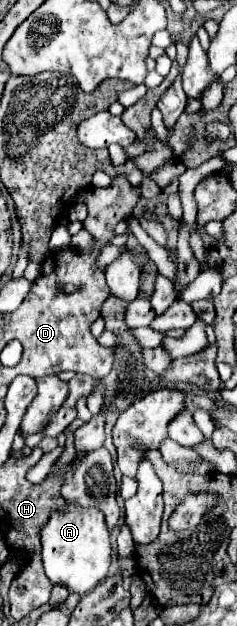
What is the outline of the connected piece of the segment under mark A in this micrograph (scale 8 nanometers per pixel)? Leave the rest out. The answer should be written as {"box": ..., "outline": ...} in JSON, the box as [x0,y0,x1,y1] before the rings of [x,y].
{"box":[41,503,111,595],"outline":[[[65,503],[65,509],[53,509],[49,521],[41,529],[41,557],[45,575],[53,585],[65,585],[71,593],[85,595],[95,589],[107,575],[111,565],[111,543],[101,509],[81,509],[81,505]]]}

